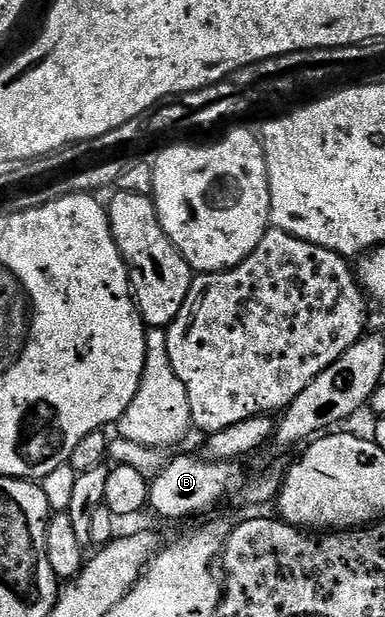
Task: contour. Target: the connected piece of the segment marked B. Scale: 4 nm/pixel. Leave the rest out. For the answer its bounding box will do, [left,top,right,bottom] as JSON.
[148,454,282,518]

